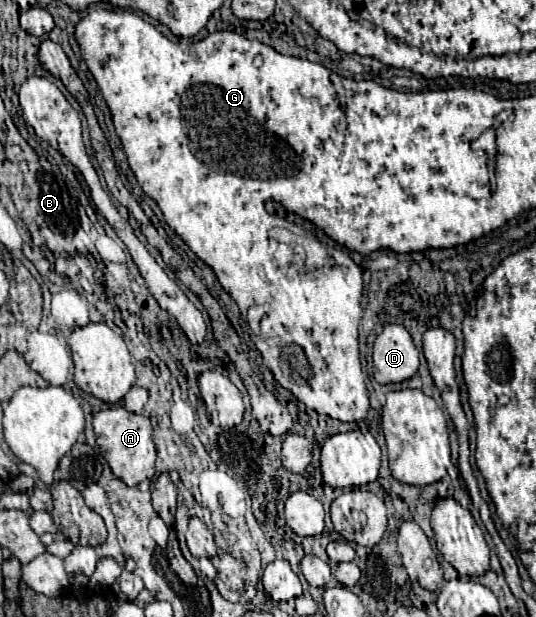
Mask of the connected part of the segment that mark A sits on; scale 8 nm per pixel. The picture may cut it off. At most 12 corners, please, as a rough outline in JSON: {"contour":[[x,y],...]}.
{"contour":[[123,406],[93,416],[97,446],[127,486],[155,476],[153,428]]}

